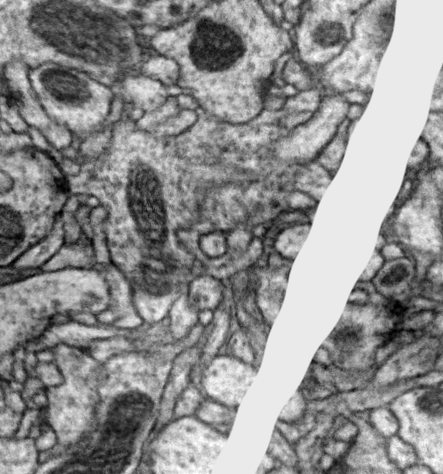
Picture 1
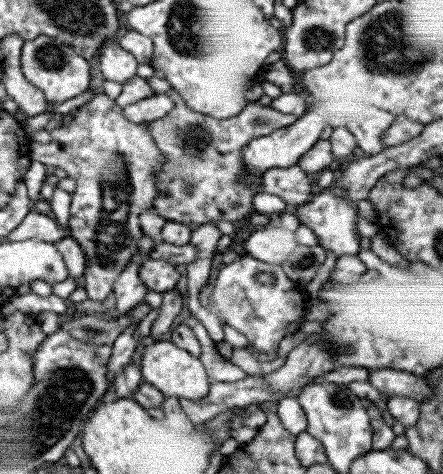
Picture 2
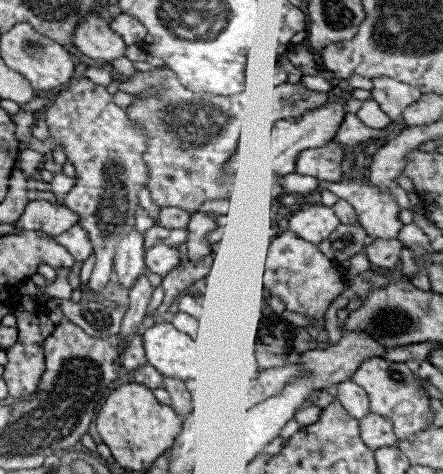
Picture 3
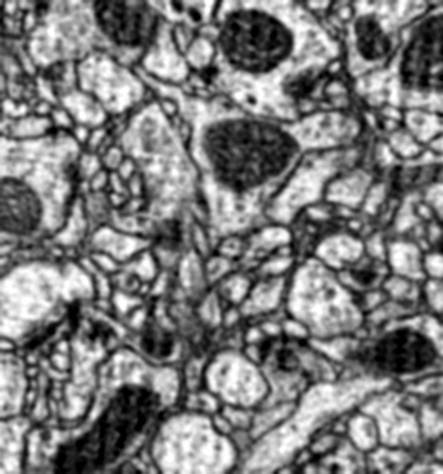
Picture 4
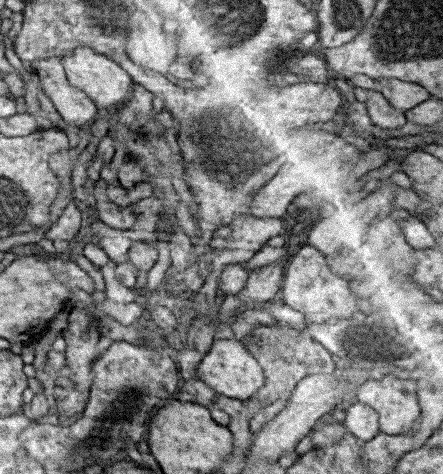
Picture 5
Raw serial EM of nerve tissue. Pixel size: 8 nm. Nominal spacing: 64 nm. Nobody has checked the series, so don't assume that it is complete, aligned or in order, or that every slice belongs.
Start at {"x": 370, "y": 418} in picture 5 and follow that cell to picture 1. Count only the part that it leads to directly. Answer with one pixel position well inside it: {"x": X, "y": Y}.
{"x": 386, "y": 424}

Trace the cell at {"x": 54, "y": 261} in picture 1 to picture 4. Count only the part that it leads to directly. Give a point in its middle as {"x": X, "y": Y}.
{"x": 122, "y": 247}

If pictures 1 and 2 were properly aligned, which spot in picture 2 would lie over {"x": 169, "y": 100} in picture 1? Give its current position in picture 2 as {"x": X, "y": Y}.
{"x": 146, "y": 82}

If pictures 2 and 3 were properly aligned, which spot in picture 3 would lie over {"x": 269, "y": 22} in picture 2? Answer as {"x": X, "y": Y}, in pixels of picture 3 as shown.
{"x": 290, "y": 3}

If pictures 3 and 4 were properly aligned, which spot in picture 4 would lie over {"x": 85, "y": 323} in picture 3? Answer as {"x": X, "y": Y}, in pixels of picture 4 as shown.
{"x": 144, "y": 350}

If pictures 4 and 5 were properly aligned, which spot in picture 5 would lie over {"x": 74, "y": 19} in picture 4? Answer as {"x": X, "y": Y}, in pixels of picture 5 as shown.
{"x": 60, "y": 15}

